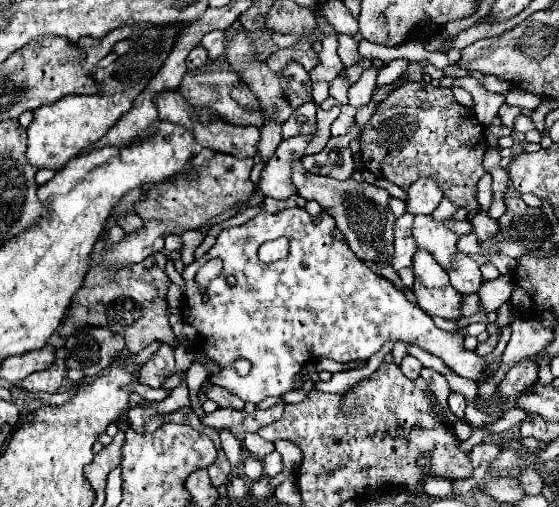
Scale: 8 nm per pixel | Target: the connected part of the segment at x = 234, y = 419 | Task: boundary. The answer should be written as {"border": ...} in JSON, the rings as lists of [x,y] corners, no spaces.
{"border":[[[274,406],[270,410],[256,410],[254,414],[248,414],[244,410],[230,410],[230,408],[218,408],[212,414],[206,414],[200,418],[204,426],[210,426],[214,430],[230,430],[240,442],[244,440],[246,432],[258,432],[260,426],[270,424],[274,420],[282,418],[284,406]]]}

